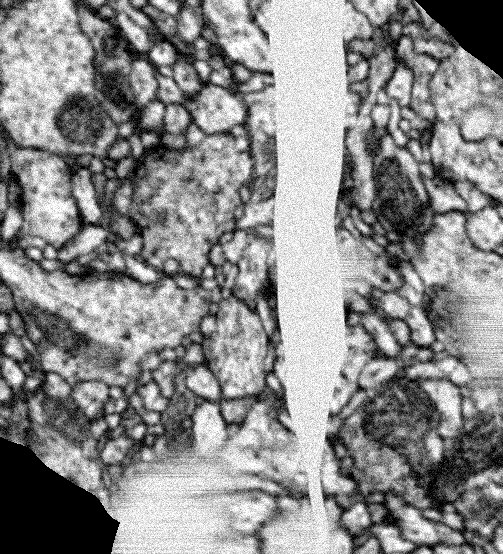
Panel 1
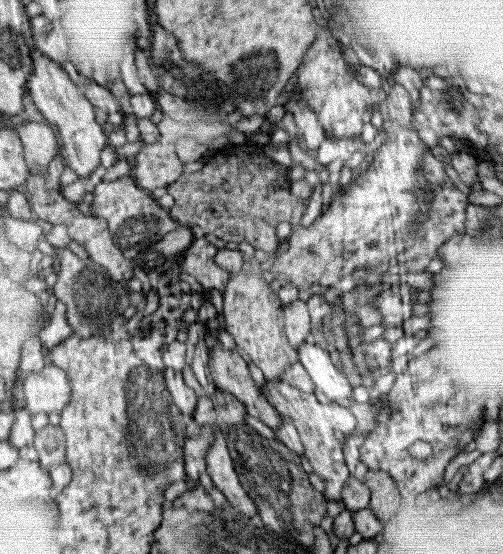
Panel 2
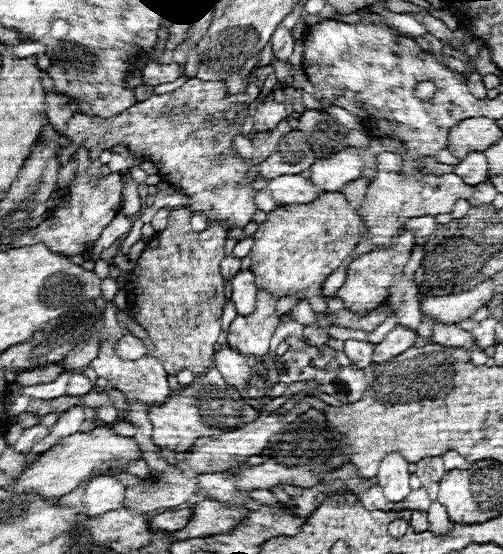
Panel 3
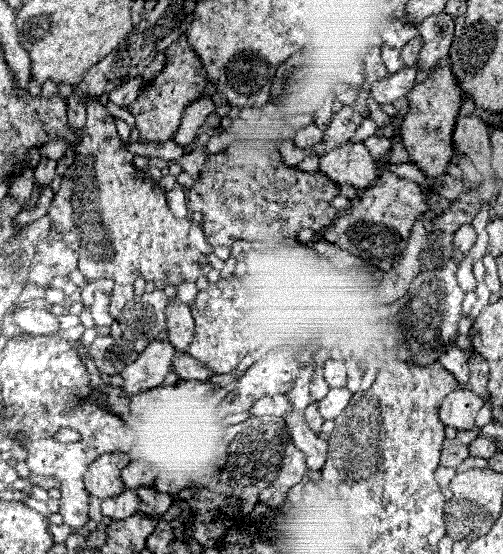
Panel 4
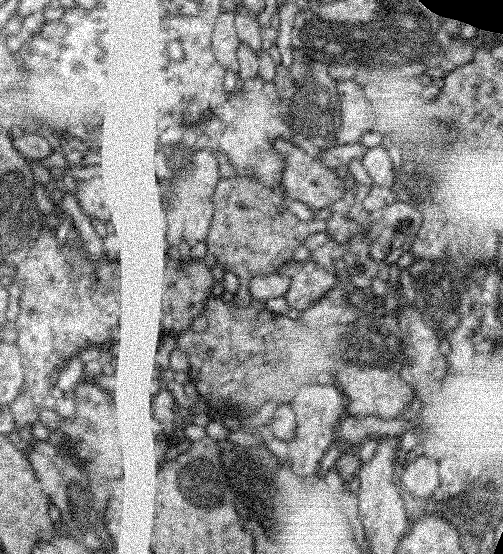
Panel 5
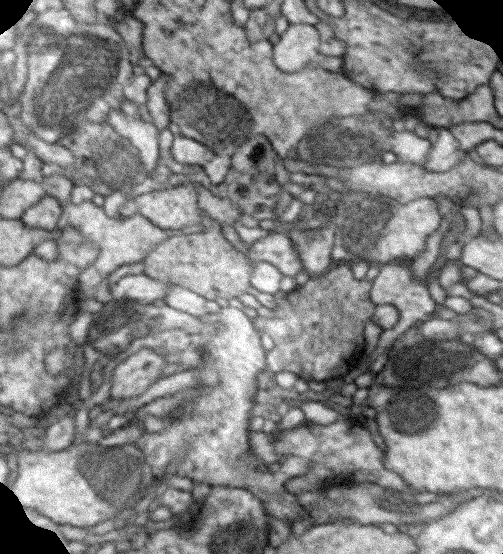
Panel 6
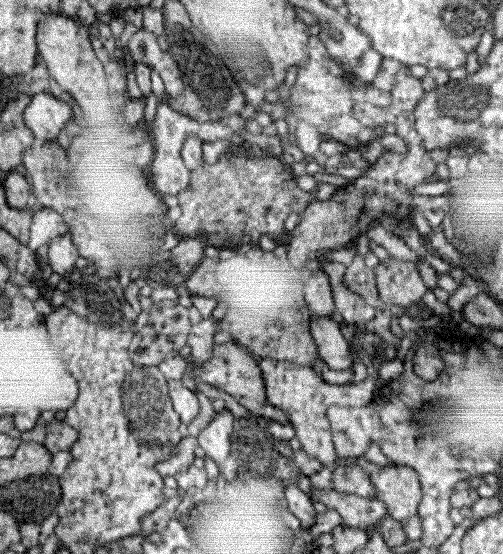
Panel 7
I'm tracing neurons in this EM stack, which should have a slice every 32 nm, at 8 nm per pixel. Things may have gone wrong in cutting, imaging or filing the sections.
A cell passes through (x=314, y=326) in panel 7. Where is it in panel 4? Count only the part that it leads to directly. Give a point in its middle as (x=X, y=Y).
(x=149, y=368)

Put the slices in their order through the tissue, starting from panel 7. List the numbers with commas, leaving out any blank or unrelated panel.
7, 6, 5, 3, 2, 1, 4

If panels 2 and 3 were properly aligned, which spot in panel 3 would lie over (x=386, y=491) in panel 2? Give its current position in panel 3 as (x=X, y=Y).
(x=471, y=132)

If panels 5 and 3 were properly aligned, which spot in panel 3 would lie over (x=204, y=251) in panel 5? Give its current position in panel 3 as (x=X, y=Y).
(x=265, y=208)

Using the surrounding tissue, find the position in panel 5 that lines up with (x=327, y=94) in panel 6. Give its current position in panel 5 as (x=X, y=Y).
(x=478, y=265)

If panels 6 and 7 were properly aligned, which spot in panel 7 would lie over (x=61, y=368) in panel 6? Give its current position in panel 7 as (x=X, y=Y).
(x=430, y=357)

